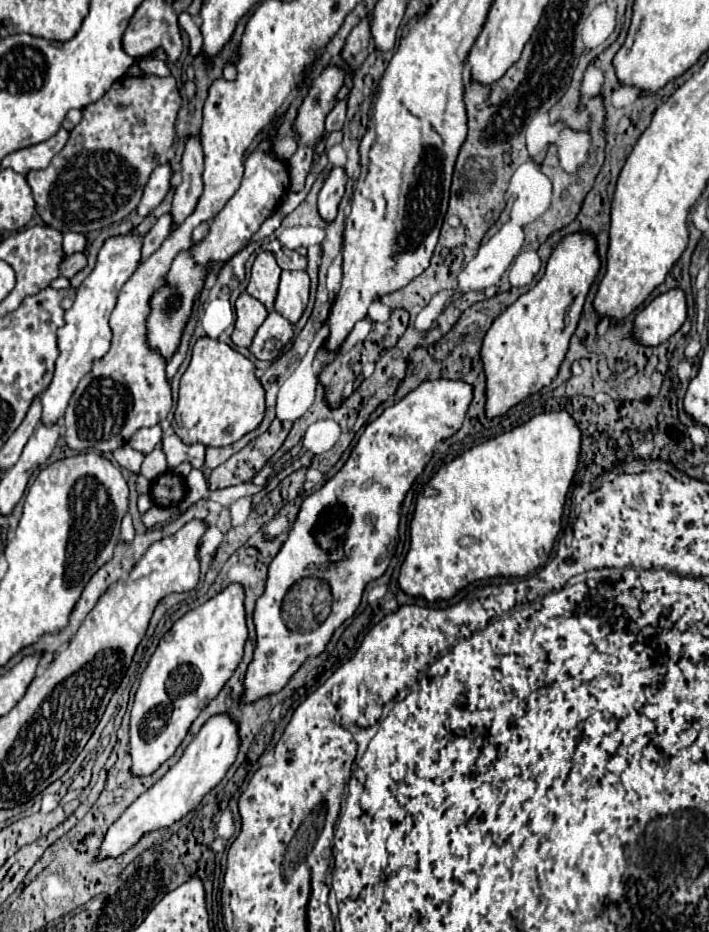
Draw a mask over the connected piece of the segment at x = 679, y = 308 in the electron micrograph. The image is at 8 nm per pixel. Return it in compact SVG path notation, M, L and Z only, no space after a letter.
M671 289L655 297L643 311L637 313L633 321L633 337L639 339L643 347L657 347L677 333L685 319L685 293L681 289Z

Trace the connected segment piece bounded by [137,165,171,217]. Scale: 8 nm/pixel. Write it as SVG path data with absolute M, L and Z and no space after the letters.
M161 165L151 173L149 183L145 185L145 191L143 191L143 199L137 207L139 217L147 217L155 207L159 207L159 203L163 201L163 197L167 195L167 191L171 187L169 181L171 181L171 167L169 165Z

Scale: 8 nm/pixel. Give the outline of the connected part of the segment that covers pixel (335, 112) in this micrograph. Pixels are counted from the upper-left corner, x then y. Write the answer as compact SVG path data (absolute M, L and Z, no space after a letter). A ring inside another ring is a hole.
M339 101L339 103L331 109L331 113L327 115L327 119L325 119L325 131L327 131L327 133L339 131L339 129L343 127L343 123L345 123L345 113L347 113L347 103L345 103L345 101Z

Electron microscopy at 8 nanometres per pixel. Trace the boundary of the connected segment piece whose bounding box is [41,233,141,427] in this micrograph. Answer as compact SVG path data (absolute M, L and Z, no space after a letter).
M129 233L129 235L121 235L121 237L111 237L101 247L95 269L79 285L73 307L65 311L65 325L59 327L59 331L57 331L59 357L55 361L53 379L51 379L49 387L41 393L41 405L43 405L41 423L43 425L51 427L65 415L67 403L69 403L77 383L91 371L93 363L99 361L109 351L109 345L111 345L109 315L115 309L121 287L135 273L139 259L141 259L141 237L139 235Z

